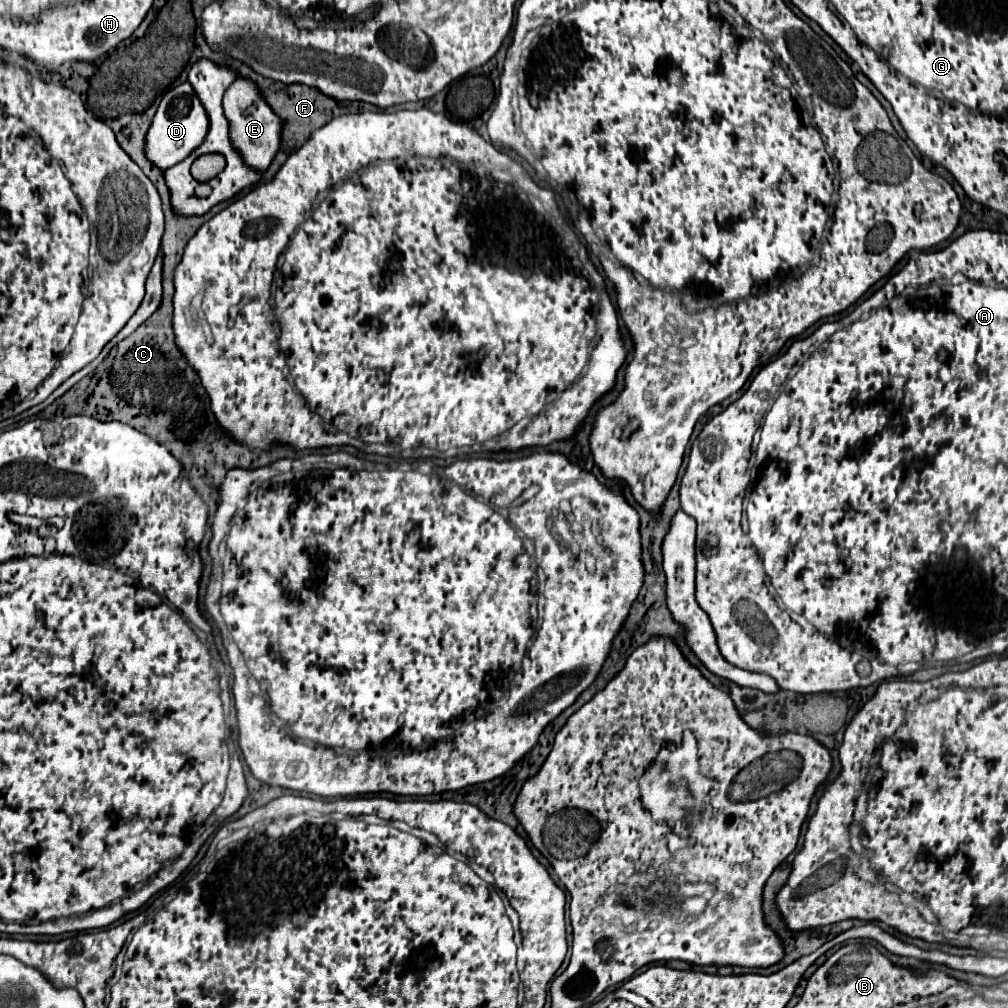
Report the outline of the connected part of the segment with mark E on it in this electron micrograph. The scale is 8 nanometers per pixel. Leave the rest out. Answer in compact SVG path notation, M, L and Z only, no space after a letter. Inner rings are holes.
M238 76L224 94L224 114L230 122L230 138L234 148L244 156L248 164L252 164L258 170L264 170L274 160L276 152L280 150L280 132L284 130L284 120L268 108L268 102L264 102L264 96L260 96L260 88L256 88L254 80L244 80Z

